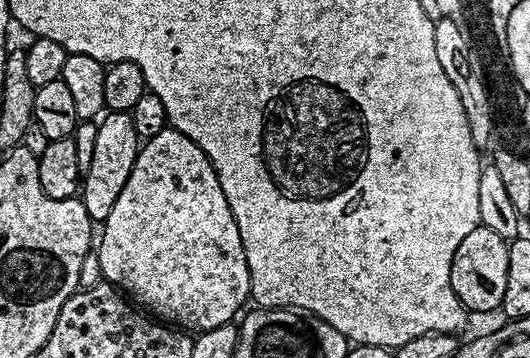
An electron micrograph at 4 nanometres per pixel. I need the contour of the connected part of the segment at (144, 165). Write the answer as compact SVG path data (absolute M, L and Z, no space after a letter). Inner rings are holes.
M168 127L139 148L132 175L128 175L120 199L112 203L112 211L101 226L96 252L85 256L80 267L81 288L98 285L104 278L123 294L134 293L133 300L155 318L186 331L229 325L239 316L238 308L247 303L250 276L240 227L236 227L232 207L224 199L224 187L220 187L208 155L188 135Z

